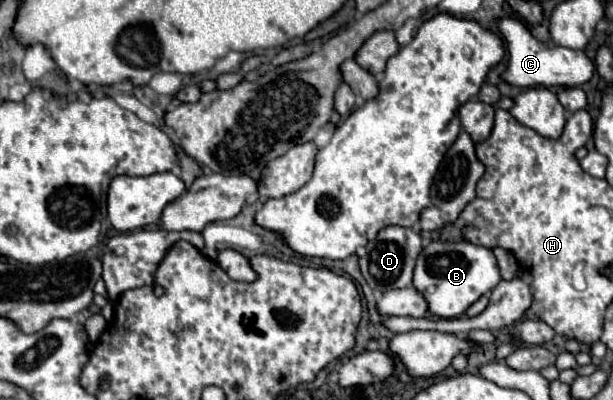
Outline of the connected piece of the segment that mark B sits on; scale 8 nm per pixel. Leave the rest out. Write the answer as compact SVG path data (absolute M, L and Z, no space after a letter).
M433 239L417 257L413 287L425 297L427 307L433 315L453 319L467 311L481 295L489 293L501 281L497 259L491 249L461 241L439 241Z

